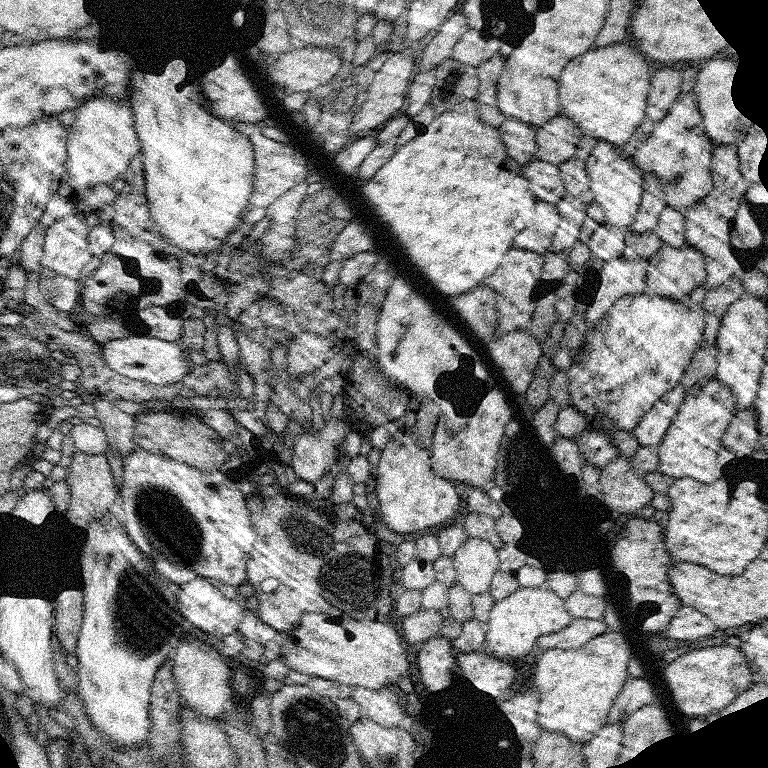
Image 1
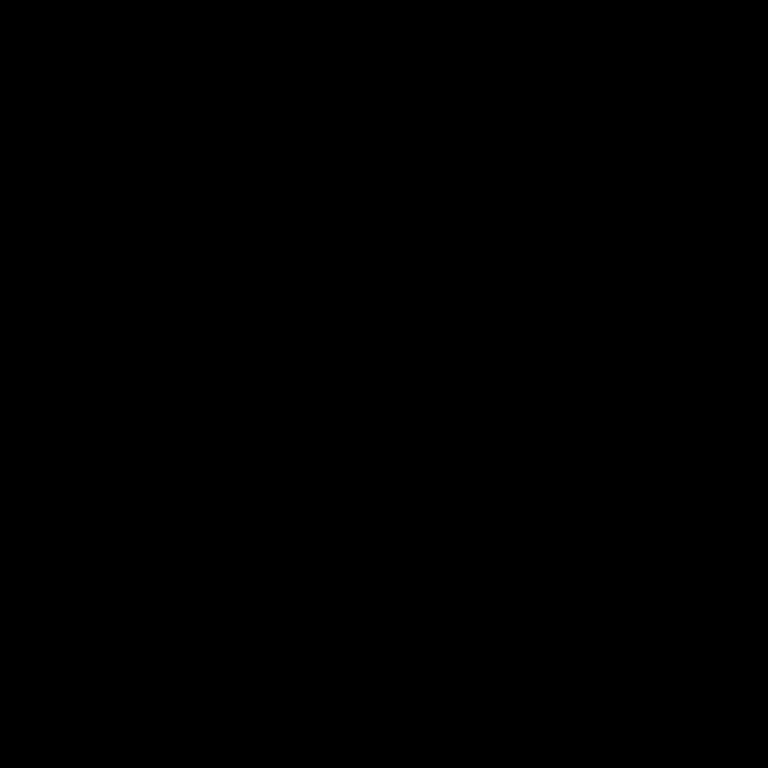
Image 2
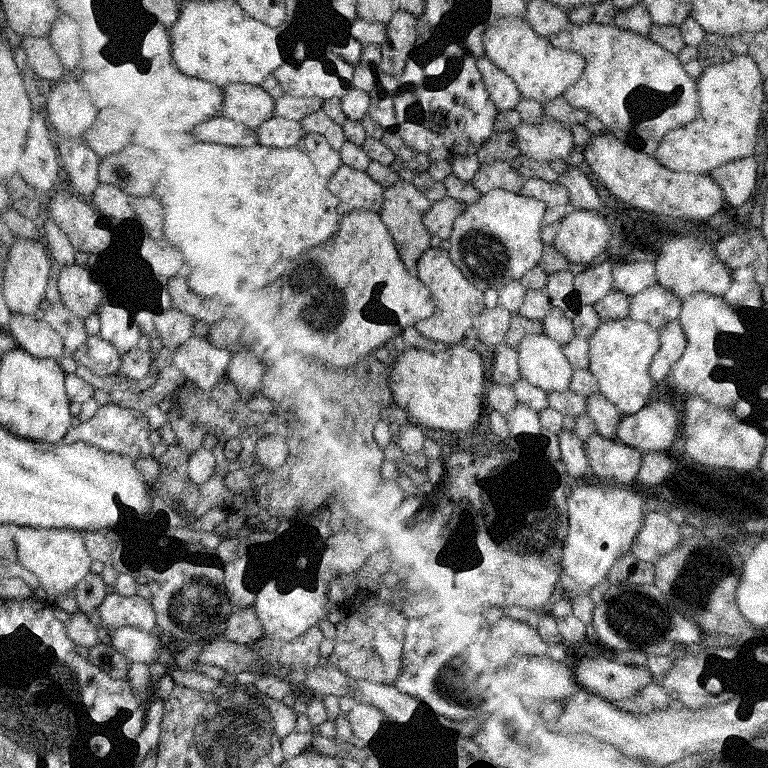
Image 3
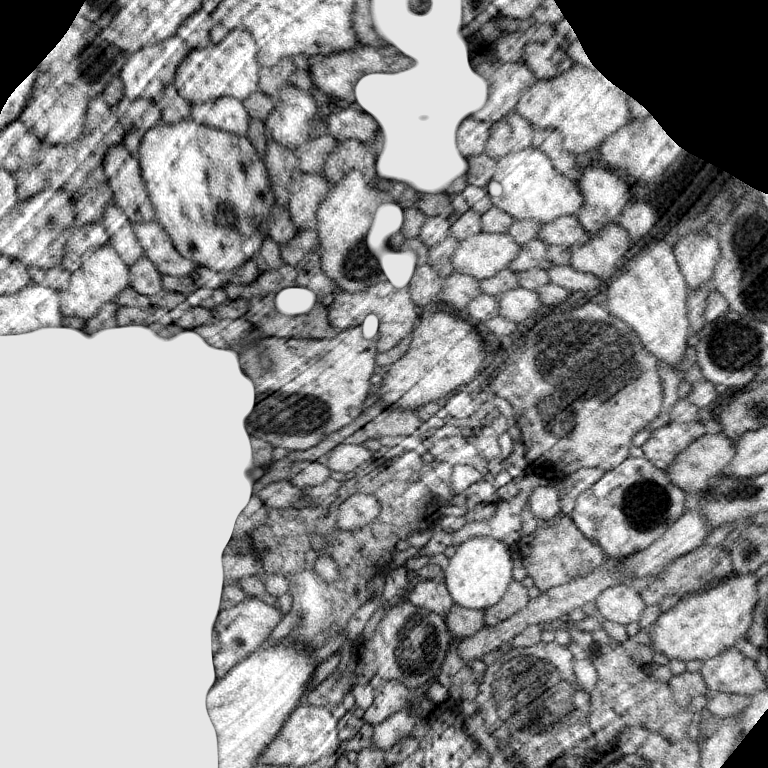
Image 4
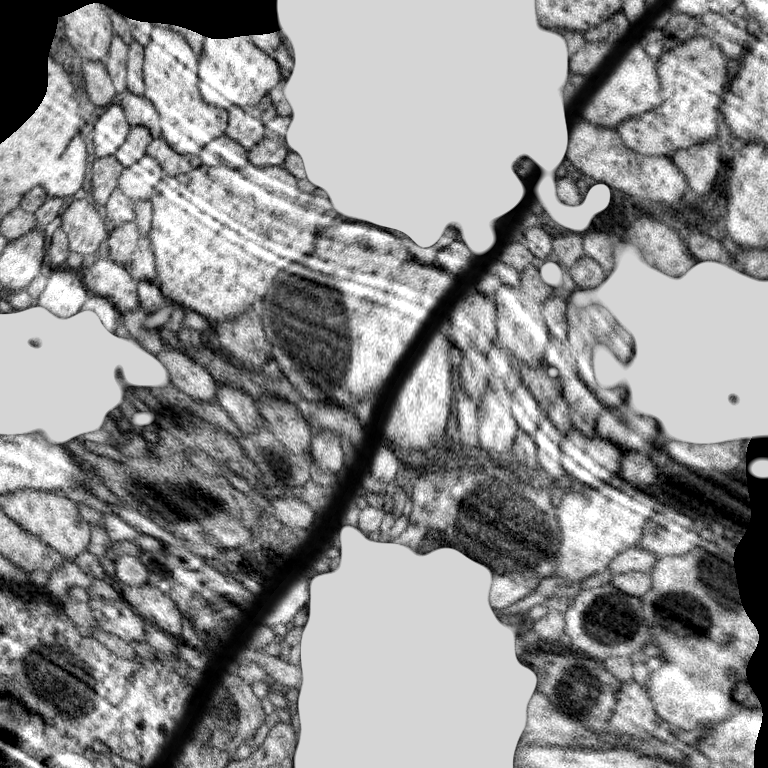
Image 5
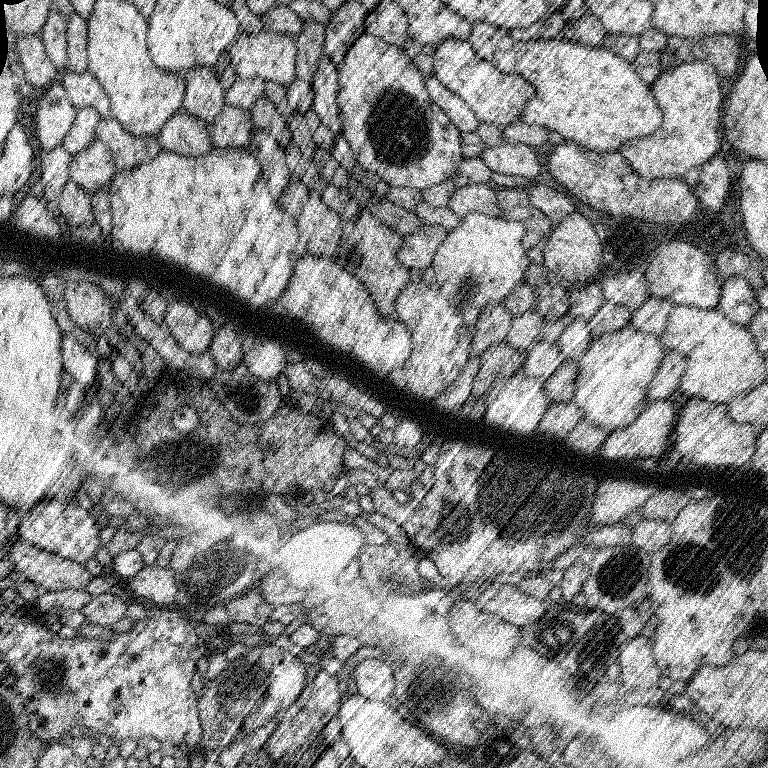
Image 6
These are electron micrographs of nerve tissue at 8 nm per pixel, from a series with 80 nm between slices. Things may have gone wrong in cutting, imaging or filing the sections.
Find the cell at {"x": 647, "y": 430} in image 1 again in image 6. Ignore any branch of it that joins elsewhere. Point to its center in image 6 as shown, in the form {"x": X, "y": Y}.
{"x": 465, "y": 119}

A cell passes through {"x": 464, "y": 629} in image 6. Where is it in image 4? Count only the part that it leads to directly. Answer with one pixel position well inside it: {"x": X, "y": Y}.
{"x": 702, "y": 461}

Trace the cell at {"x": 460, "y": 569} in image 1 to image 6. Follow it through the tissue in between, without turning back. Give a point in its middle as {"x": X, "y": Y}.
{"x": 509, "y": 409}

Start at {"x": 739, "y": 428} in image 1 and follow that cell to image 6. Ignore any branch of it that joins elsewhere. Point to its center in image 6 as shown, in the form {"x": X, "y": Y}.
{"x": 486, "y": 40}

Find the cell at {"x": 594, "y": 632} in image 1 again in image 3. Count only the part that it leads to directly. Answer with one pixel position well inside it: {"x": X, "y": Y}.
{"x": 674, "y": 342}

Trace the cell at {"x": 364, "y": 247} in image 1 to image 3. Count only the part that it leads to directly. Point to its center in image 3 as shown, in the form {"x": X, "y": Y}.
{"x": 242, "y": 369}

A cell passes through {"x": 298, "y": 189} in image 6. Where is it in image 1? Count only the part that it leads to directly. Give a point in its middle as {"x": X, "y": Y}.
{"x": 517, "y": 285}

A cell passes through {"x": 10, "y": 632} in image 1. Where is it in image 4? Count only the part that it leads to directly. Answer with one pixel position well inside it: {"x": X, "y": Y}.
{"x": 702, "y": 626}

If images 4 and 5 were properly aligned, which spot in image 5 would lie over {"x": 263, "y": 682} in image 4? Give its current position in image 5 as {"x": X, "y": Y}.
{"x": 65, "y": 458}

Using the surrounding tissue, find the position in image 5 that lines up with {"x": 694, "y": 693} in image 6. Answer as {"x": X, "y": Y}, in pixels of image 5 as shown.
{"x": 688, "y": 742}

